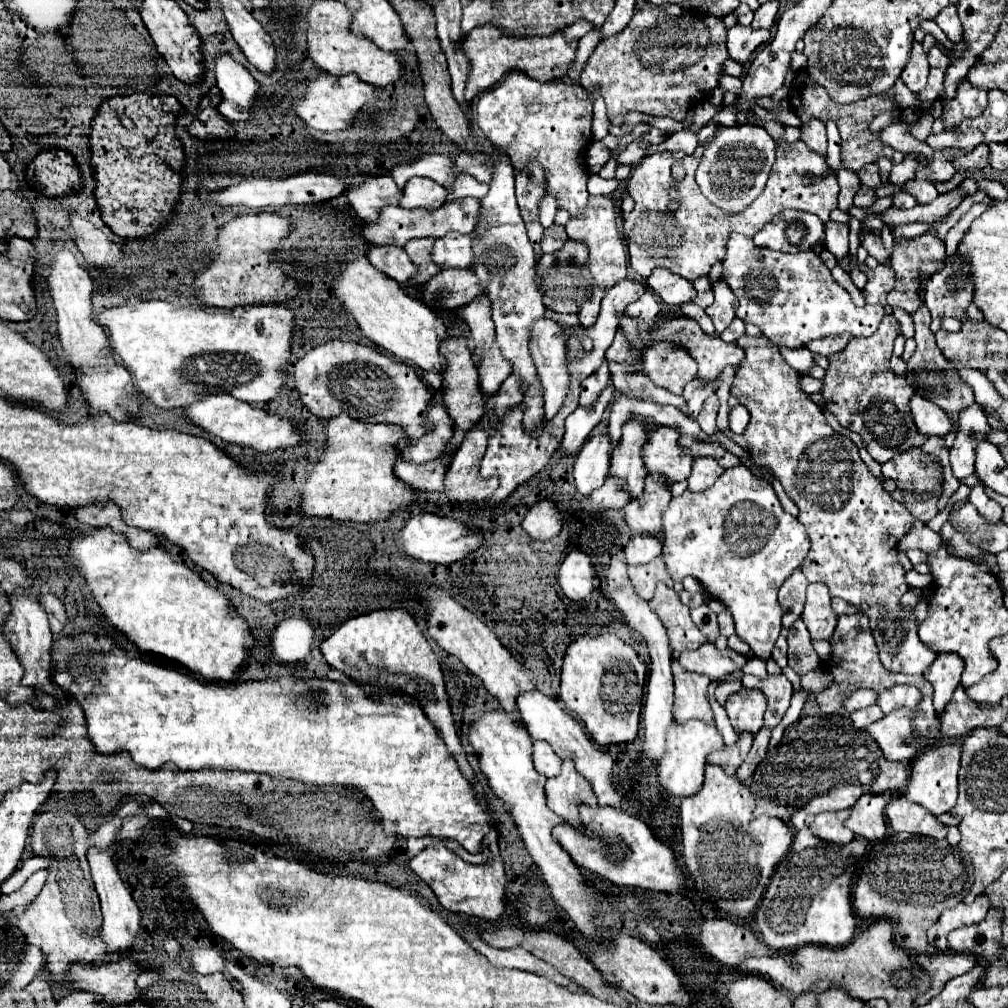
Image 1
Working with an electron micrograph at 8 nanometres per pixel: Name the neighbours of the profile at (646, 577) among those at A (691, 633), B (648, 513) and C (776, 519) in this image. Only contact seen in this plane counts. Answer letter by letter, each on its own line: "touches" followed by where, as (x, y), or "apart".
A: touches (656, 586)
B: apart
C: touches (666, 568)

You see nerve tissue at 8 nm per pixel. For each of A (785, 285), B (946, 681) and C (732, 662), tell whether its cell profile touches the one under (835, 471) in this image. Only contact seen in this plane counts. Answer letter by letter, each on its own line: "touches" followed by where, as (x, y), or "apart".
A: touches (771, 341)
B: touches (930, 664)
C: apart

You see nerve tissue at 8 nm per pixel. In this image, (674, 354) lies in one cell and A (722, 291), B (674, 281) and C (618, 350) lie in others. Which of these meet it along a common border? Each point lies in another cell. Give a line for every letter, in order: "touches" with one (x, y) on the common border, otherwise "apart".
A: apart
B: apart
C: touches (642, 358)

